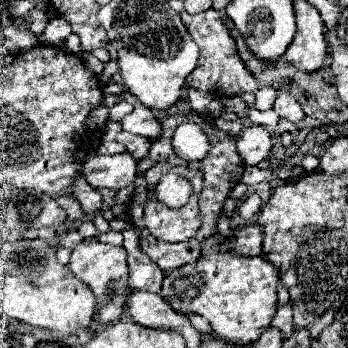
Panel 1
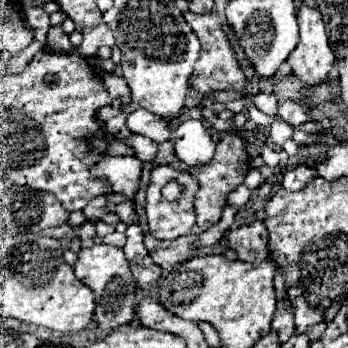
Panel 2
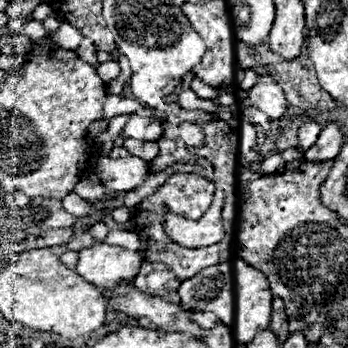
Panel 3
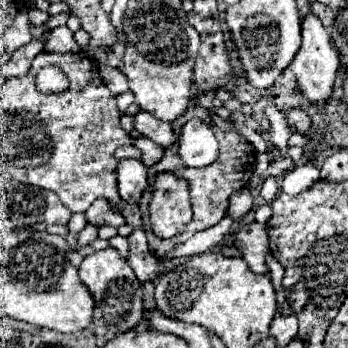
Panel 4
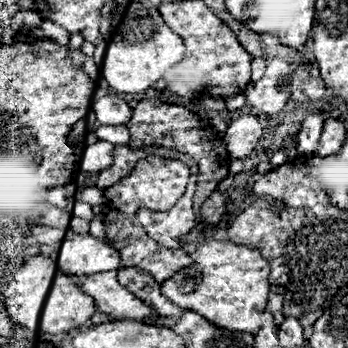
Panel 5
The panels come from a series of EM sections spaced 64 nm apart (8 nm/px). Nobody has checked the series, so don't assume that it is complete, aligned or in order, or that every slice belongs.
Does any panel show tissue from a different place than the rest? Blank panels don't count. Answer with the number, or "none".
none

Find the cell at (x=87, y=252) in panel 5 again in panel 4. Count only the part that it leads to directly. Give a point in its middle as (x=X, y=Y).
(x=118, y=296)

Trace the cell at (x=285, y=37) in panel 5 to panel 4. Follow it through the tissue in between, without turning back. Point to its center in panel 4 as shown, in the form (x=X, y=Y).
(x=316, y=66)

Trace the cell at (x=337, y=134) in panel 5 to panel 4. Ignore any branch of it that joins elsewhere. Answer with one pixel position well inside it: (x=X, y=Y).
(x=343, y=166)

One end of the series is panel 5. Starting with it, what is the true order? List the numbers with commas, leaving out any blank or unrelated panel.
5, 3, 1, 2, 4

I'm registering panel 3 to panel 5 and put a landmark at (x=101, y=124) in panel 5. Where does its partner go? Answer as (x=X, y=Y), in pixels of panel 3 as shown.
(x=126, y=137)

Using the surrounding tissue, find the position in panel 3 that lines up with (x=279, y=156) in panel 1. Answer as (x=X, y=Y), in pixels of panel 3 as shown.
(x=263, y=151)

